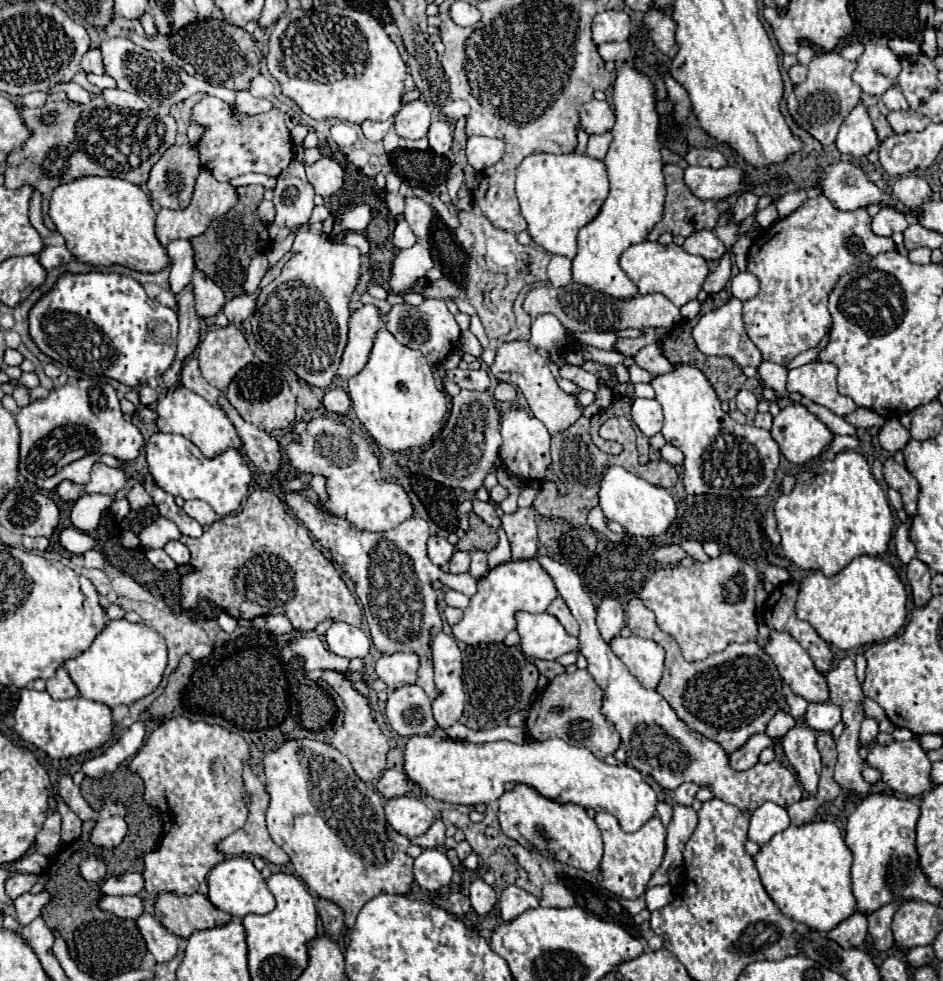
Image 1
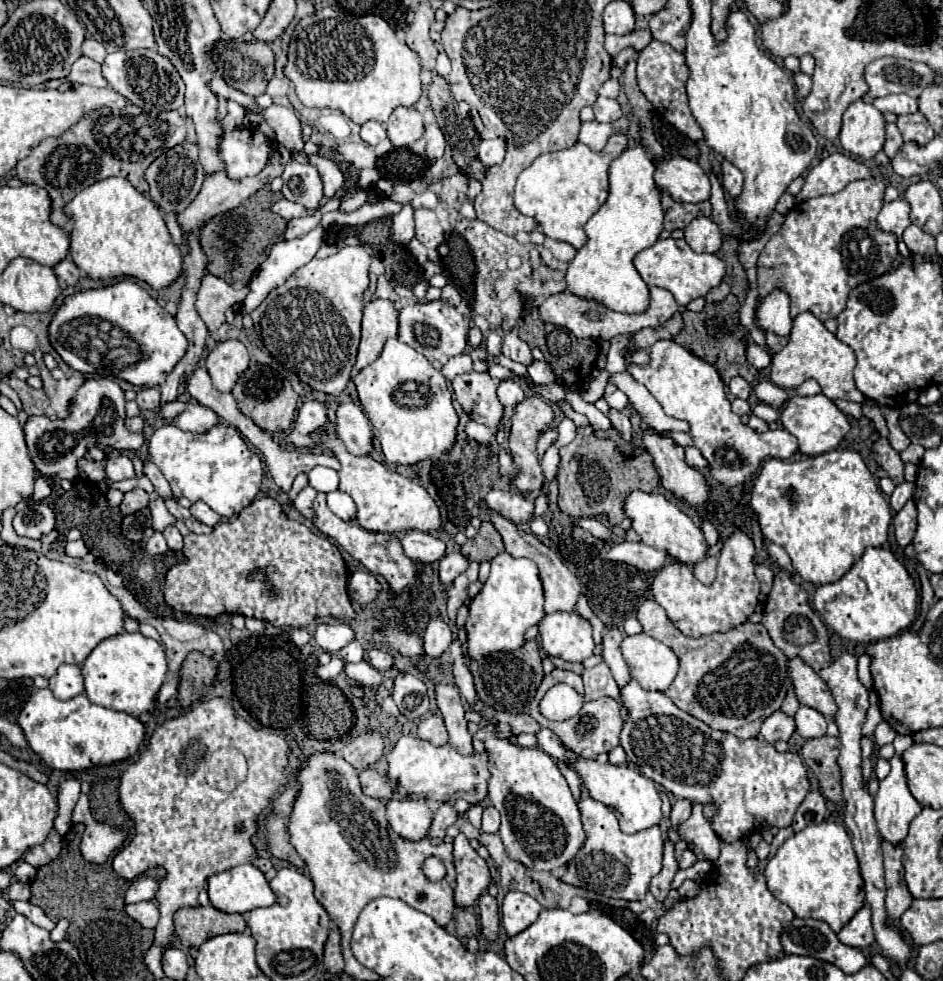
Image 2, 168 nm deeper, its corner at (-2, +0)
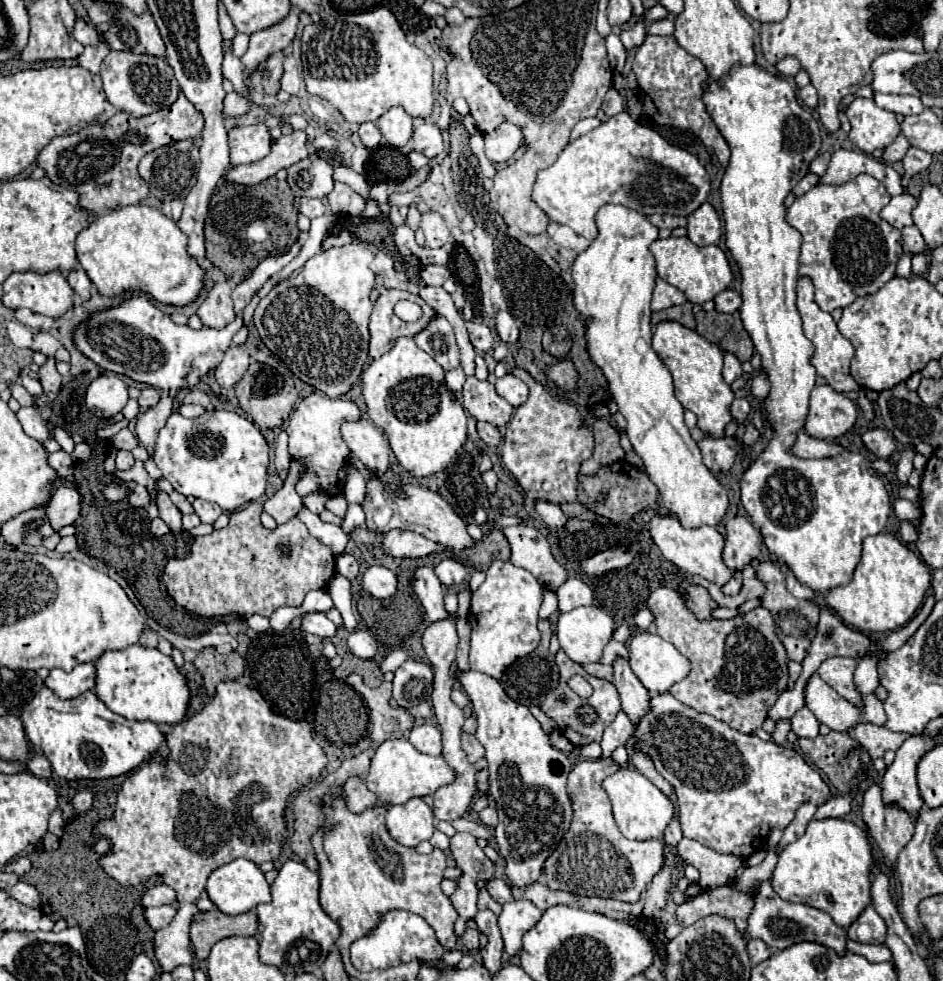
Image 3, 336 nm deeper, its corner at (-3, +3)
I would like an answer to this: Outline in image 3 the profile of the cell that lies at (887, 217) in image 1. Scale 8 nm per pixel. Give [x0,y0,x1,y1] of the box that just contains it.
[881,193,917,229]

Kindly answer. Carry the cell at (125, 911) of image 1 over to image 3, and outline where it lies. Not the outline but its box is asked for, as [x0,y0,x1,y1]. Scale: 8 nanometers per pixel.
[143,905,175,931]

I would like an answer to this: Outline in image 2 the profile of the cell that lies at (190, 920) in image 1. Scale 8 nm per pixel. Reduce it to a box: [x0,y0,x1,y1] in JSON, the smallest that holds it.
[174,906,246,948]

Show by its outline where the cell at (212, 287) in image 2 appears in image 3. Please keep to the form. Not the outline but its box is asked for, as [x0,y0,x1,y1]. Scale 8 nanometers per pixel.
[197,281,235,329]

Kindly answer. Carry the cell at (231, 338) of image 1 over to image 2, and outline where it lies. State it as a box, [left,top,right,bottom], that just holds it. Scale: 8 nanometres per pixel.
[206,340,248,392]

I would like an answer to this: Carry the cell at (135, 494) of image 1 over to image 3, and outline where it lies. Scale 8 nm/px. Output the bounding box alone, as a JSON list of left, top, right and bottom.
[125,481,151,507]

